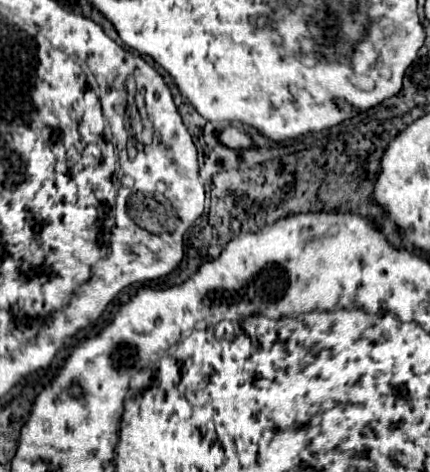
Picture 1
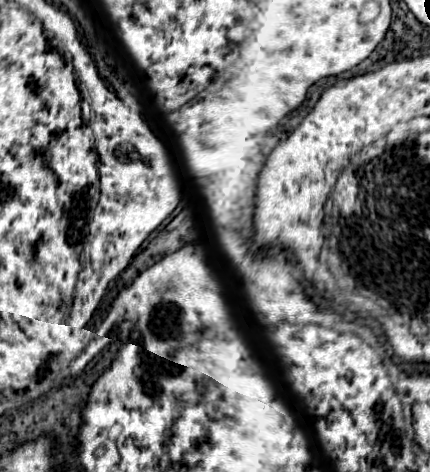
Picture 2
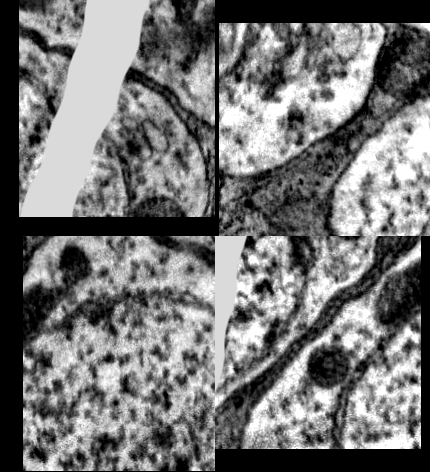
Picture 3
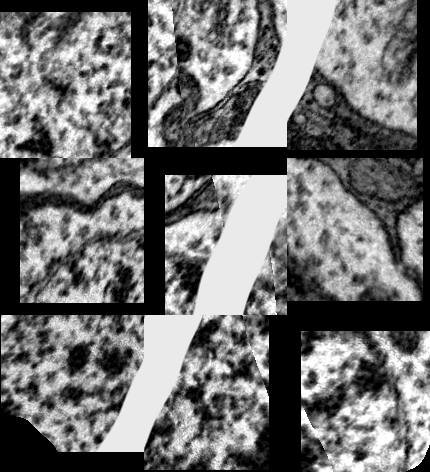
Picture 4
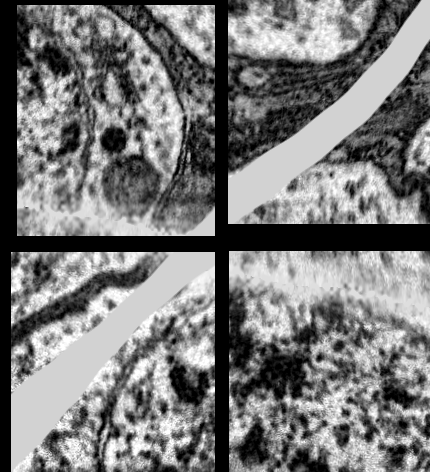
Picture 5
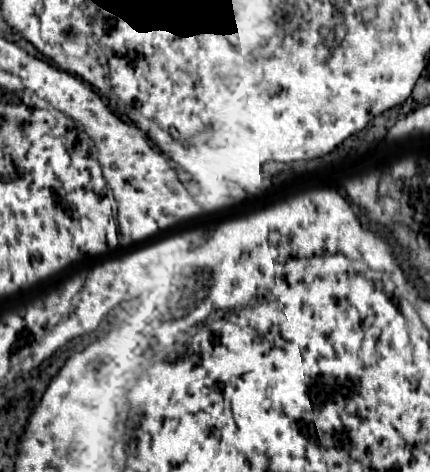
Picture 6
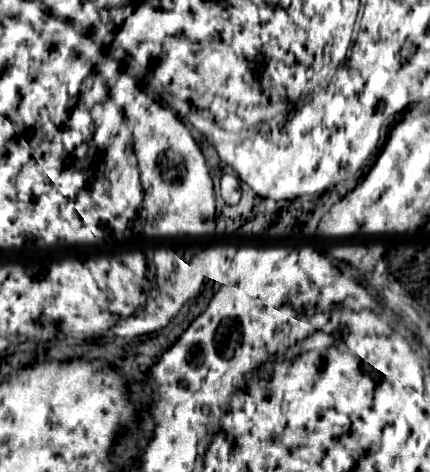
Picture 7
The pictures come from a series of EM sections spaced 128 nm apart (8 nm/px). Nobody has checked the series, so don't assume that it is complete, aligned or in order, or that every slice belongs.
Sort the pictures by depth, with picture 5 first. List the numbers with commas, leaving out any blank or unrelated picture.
5, 4, 1, 3, 6, 2, 7

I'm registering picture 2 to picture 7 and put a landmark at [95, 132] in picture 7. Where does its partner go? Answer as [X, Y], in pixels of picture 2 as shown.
[62, 112]

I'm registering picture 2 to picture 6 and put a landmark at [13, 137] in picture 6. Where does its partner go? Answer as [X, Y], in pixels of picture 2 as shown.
[22, 85]

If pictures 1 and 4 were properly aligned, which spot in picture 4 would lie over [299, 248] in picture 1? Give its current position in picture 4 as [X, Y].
[298, 185]

